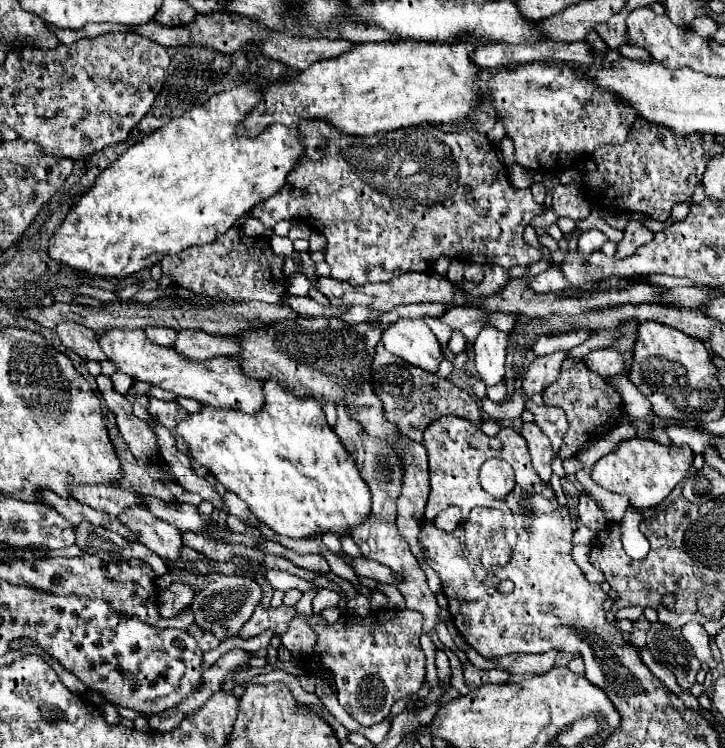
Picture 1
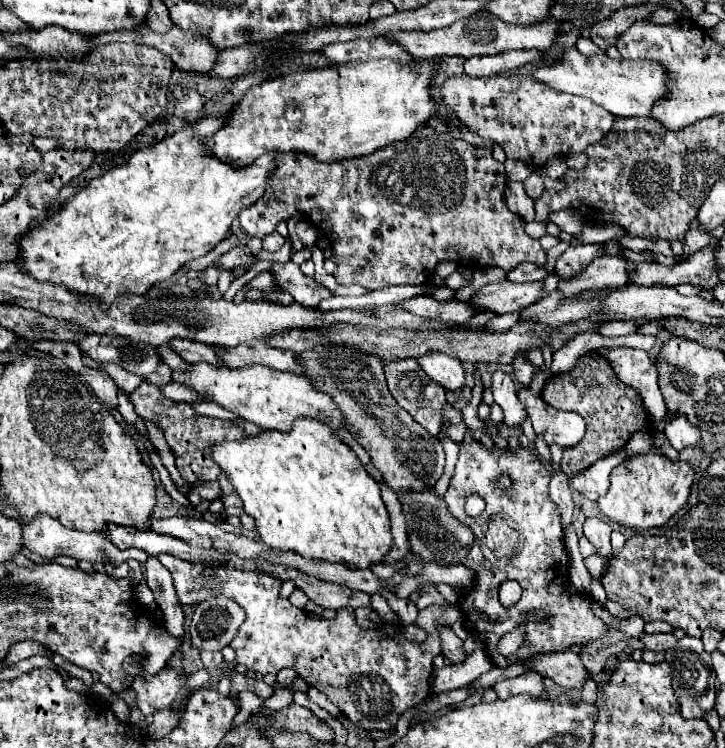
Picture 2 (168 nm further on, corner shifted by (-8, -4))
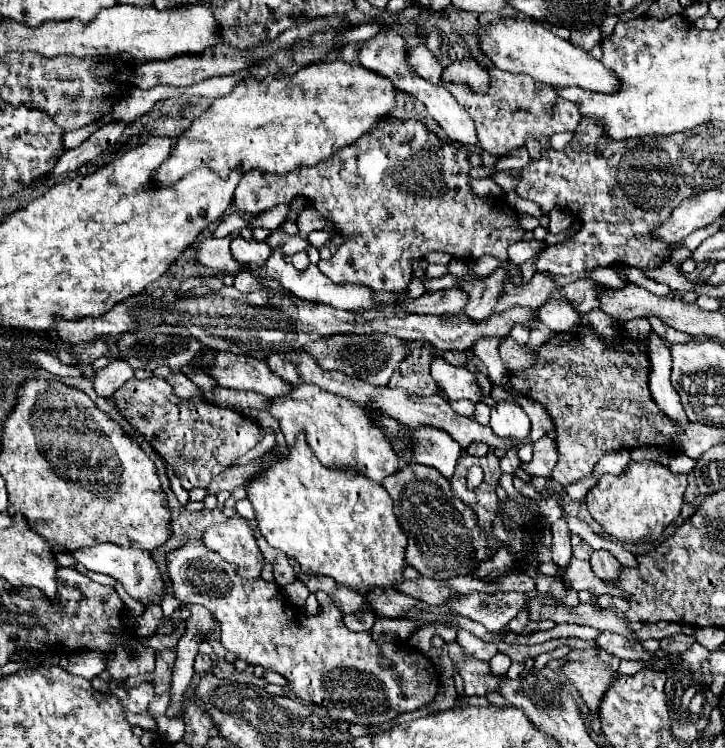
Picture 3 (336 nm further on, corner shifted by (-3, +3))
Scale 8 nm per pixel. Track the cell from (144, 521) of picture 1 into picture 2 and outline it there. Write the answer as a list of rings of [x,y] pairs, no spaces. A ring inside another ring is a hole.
[[[162,553],[158,559],[172,573],[182,605],[194,605],[216,595],[226,595],[244,607],[246,621],[230,643],[240,665],[246,665],[260,675],[292,667],[308,685],[322,691],[356,727],[368,731],[392,729],[406,709],[422,703],[430,695],[432,659],[440,653],[436,627],[444,623],[450,627],[460,619],[456,607],[430,605],[422,609],[414,625],[424,629],[428,639],[416,643],[406,639],[402,627],[396,623],[382,625],[382,631],[360,629],[354,609],[346,607],[338,609],[336,619],[316,619],[290,605],[290,601],[280,599],[278,589],[282,581],[264,573],[228,567],[204,569],[170,553]]]

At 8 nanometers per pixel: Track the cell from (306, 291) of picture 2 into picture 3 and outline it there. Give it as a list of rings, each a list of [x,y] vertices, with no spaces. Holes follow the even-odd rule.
[[[235,236],[231,240],[231,254],[235,256],[235,260],[239,262],[255,262],[255,264],[263,264],[267,260],[267,256],[271,256],[271,248],[267,246],[267,242],[247,242],[241,236]]]

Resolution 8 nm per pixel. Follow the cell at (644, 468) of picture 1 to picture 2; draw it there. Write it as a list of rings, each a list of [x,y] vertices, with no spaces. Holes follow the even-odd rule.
[[[640,453],[612,469],[610,489],[598,499],[600,513],[630,529],[662,527],[688,501],[694,469],[688,461],[670,461],[666,455]]]

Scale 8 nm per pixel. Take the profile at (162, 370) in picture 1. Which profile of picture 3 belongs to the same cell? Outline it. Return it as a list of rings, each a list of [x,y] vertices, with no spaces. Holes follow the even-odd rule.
[[[315,384],[293,386],[289,396],[275,398],[271,402],[269,412],[279,420],[281,432],[285,434],[289,446],[293,446],[295,436],[303,432],[313,454],[327,468],[353,470],[377,484],[381,484],[385,476],[391,476],[395,474],[395,470],[401,468],[397,454],[393,452],[387,436],[383,434],[383,428],[379,428],[367,416],[367,412],[363,412],[363,408],[353,402],[341,400],[339,396],[325,392]]]

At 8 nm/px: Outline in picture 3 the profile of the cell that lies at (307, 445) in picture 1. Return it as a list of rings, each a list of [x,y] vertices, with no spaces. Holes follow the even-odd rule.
[[[299,434],[287,460],[275,460],[267,472],[255,476],[245,488],[255,508],[261,534],[271,548],[295,558],[303,572],[333,578],[359,594],[373,588],[395,588],[407,568],[407,536],[393,514],[387,490],[357,472],[325,468]]]

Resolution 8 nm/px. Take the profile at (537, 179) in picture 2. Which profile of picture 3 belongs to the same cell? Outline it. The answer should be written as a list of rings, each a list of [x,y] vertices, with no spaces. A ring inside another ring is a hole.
[[[507,170],[507,172],[495,172],[495,174],[491,174],[491,178],[503,188],[503,192],[513,192],[515,190],[515,186],[517,186],[517,182],[519,182],[519,172],[511,172],[511,170]]]

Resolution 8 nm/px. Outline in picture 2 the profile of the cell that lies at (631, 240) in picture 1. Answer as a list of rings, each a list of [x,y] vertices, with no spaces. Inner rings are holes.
[[[604,255],[604,259],[592,261],[586,271],[572,281],[560,281],[558,289],[564,297],[572,297],[584,289],[604,289],[604,287],[622,287],[626,283],[626,259],[612,259]]]

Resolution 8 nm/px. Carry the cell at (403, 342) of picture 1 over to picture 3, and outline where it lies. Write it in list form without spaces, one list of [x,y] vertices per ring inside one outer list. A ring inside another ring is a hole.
[[[437,356],[431,364],[431,376],[443,388],[443,392],[447,392],[449,400],[465,398],[475,404],[481,400],[481,386],[477,384],[475,374],[469,372],[467,368],[451,366],[441,356]]]

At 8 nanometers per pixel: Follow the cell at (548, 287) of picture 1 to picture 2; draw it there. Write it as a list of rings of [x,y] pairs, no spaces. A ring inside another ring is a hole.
[[[502,281],[496,285],[484,285],[480,291],[476,291],[470,297],[470,303],[474,303],[480,309],[492,311],[496,315],[504,315],[540,301],[542,293],[544,293],[542,281],[532,281],[532,283]]]

